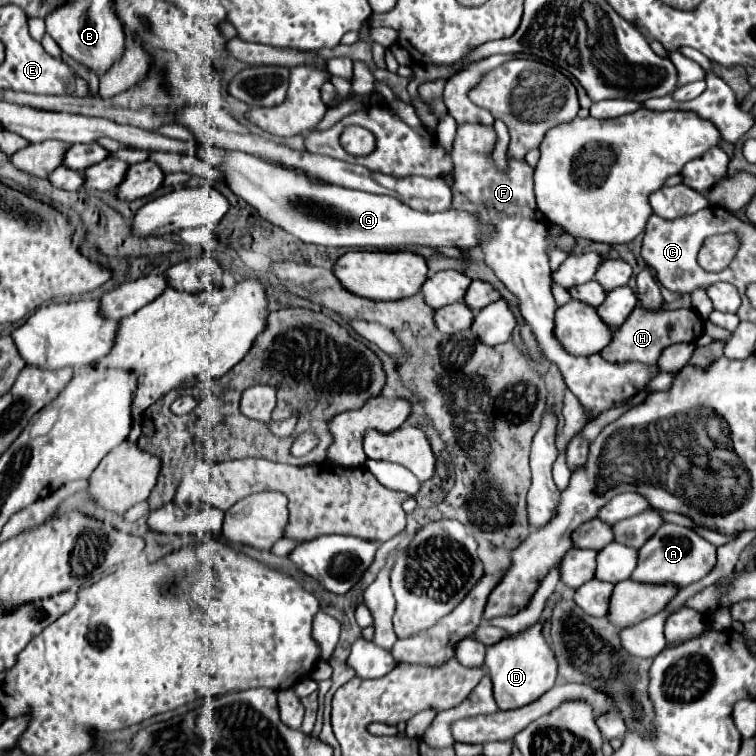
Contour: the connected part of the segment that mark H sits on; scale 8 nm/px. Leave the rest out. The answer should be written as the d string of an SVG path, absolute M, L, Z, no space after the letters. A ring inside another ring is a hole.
M641 305L627 317L627 321L615 331L613 341L599 353L603 359L611 363L623 361L641 361L647 365L655 365L661 351L675 343L691 343L703 335L703 321L693 309L677 309L677 311L657 311L649 313Z

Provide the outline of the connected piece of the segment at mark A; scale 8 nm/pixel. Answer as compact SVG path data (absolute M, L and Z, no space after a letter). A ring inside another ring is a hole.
M665 523L641 549L639 549L639 563L631 579L641 583L677 583L685 587L703 579L715 567L715 545L705 541L699 533L679 527L673 523Z

